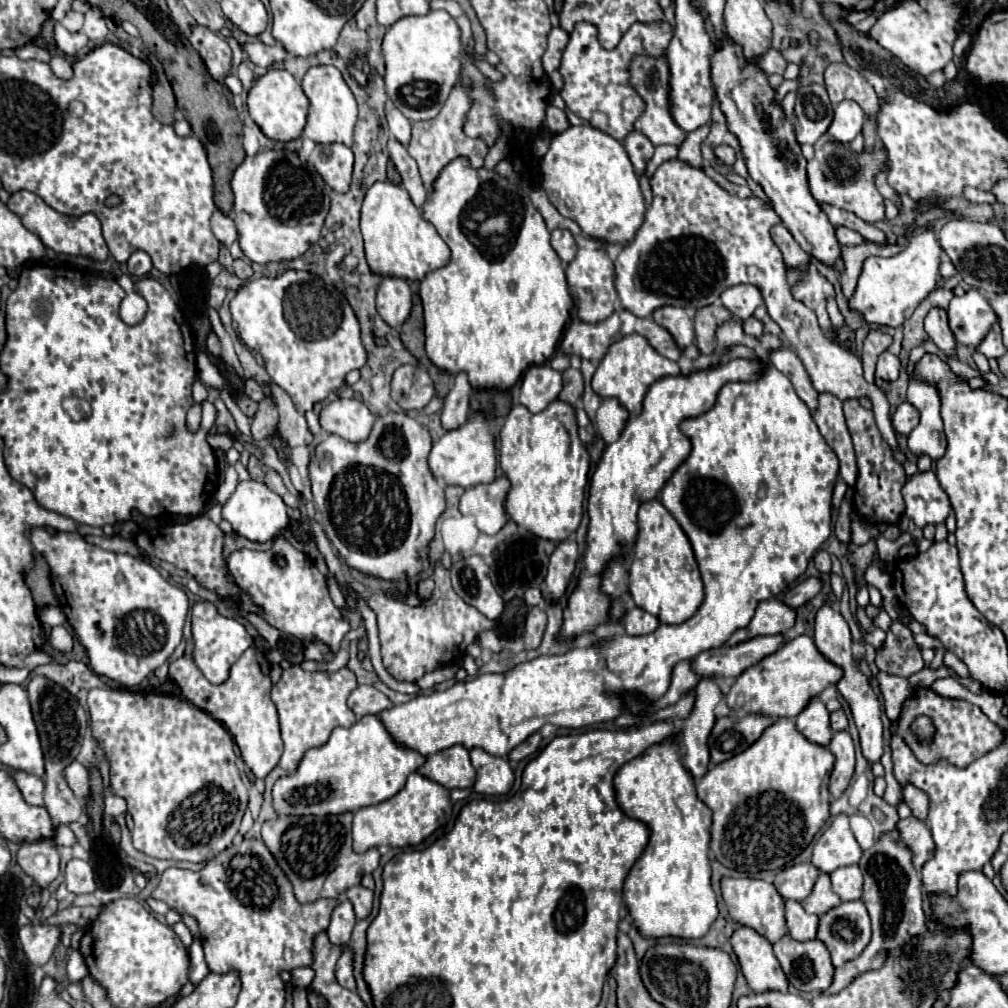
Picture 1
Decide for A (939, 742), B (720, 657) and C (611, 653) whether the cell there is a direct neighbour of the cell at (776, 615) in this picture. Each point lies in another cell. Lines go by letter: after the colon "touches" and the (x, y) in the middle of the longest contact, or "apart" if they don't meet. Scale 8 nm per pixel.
A: apart
B: touches (753, 637)
C: touches (753, 615)

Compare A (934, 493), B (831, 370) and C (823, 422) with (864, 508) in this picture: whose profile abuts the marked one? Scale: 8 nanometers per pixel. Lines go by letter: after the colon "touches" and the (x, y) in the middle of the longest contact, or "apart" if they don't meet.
A: touches (902, 496)
B: touches (880, 431)
C: touches (852, 443)

